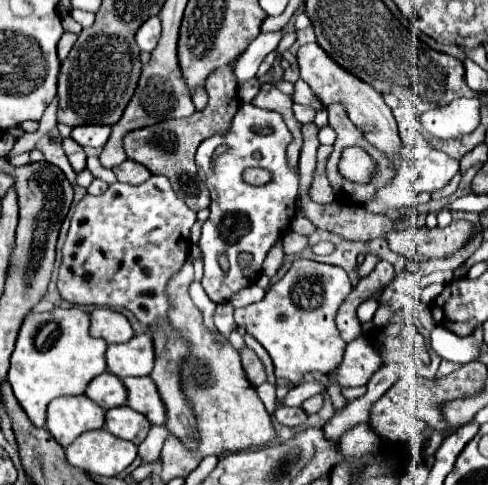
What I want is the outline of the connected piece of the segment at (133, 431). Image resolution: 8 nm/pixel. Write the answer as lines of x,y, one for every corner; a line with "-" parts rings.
121,406
121,408
111,408
105,414
105,428
115,434
117,438
123,440
131,440
133,444
141,444
151,428
149,420
135,412
129,406

